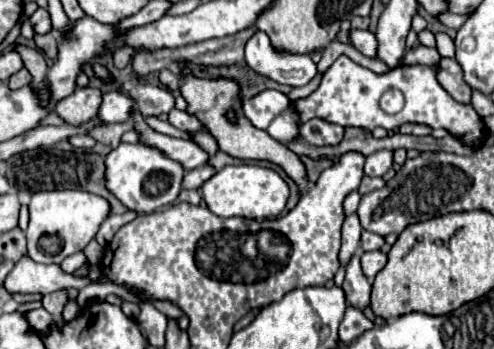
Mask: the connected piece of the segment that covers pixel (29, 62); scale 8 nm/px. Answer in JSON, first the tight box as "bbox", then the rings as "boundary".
{"bbox":[16,45,48,103],"boundary":[[[16,45],[16,53],[20,53],[22,61],[24,61],[24,67],[30,71],[32,75],[32,83],[34,87],[40,91],[40,103],[46,103],[48,101],[48,91],[44,87],[44,75],[46,75],[46,61],[44,61],[44,55],[36,49],[30,49],[26,45]]]}

